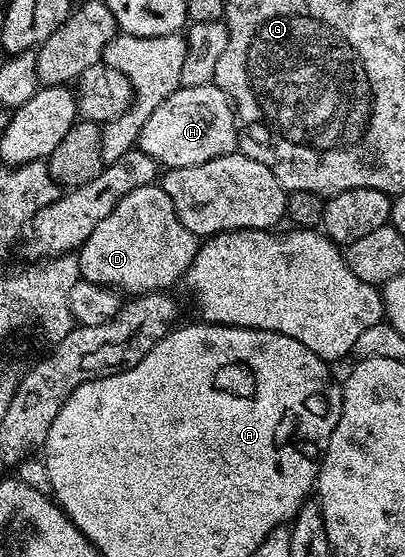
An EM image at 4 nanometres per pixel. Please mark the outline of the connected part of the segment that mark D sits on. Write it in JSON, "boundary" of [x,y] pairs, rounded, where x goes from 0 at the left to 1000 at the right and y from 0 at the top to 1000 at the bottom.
{"boundary":[[[375,329],[319,343],[319,350],[299,355],[289,372],[279,372],[279,379],[269,379],[269,386],[259,386],[259,393],[249,393],[240,408],[230,408],[230,422],[220,422],[220,429],[210,429],[210,436],[190,451],[195,494],[202,503],[259,512],[304,530],[412,522],[440,497],[444,503],[459,492],[481,463],[484,445],[481,420],[452,406],[447,393],[437,393],[427,364],[417,364],[417,350],[407,350],[400,330]]]}

